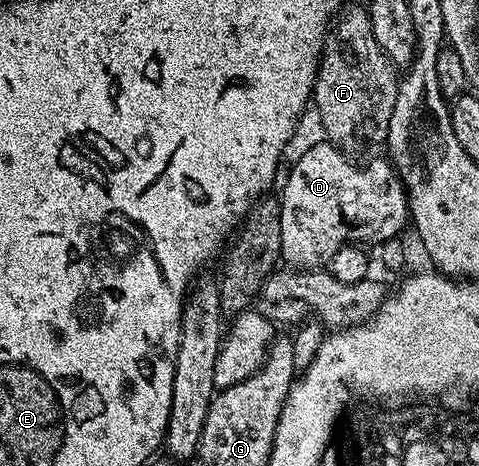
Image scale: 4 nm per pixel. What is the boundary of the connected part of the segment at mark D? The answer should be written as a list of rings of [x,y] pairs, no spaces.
[[[326,142],[323,144],[319,144],[317,146],[313,146],[313,148],[311,150],[309,150],[309,152],[307,154],[301,155],[301,158],[299,161],[292,163],[290,165],[289,170],[291,170],[291,177],[289,177],[288,180],[284,182],[283,196],[281,195],[281,203],[283,206],[283,250],[282,250],[281,256],[284,261],[288,260],[288,262],[291,263],[288,265],[290,265],[290,267],[292,269],[297,270],[297,269],[300,269],[302,266],[310,266],[312,269],[315,269],[315,270],[322,269],[324,266],[330,265],[331,259],[333,258],[333,254],[337,254],[337,250],[341,250],[344,246],[346,246],[346,244],[355,244],[356,242],[363,242],[363,241],[359,241],[359,240],[371,240],[374,238],[375,235],[378,234],[379,231],[383,231],[382,235],[384,237],[392,237],[394,234],[402,233],[403,230],[408,227],[409,222],[408,222],[408,219],[406,218],[406,216],[408,215],[408,212],[409,212],[407,202],[406,202],[406,197],[407,197],[408,191],[403,186],[403,177],[396,173],[394,163],[392,163],[392,161],[390,159],[385,158],[385,159],[383,159],[384,161],[383,160],[371,160],[368,162],[367,165],[361,164],[358,166],[358,168],[355,168],[355,164],[353,161],[350,160],[350,158],[351,158],[351,156],[348,155],[348,153],[346,151],[340,150],[339,148],[337,148],[335,145],[333,145],[330,142]]]

